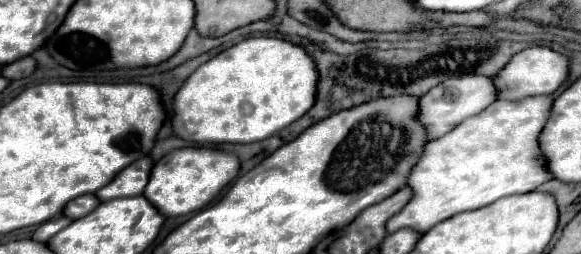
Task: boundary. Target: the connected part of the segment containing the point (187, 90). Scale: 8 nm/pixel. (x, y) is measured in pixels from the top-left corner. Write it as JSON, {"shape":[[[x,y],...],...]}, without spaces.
{"shape":[[[247,38],[201,64],[173,102],[173,130],[199,144],[259,142],[307,114],[317,98],[319,70],[299,44],[281,38]]]}

